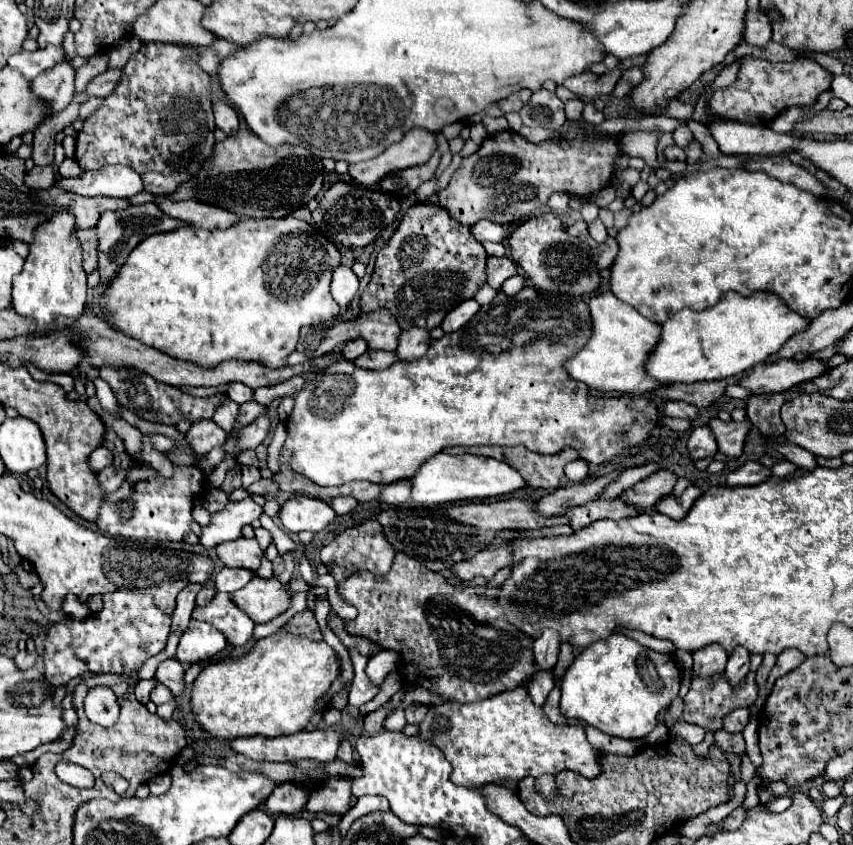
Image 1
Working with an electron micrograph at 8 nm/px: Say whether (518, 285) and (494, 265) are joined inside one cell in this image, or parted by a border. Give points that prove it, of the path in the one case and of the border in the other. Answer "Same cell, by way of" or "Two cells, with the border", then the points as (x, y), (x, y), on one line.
Two cells, with the border (501, 290), (504, 281), (517, 274)

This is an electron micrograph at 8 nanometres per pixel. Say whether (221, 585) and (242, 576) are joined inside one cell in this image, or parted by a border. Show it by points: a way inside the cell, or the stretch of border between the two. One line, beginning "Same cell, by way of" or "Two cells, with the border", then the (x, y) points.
Same cell, by way of (223, 587)

